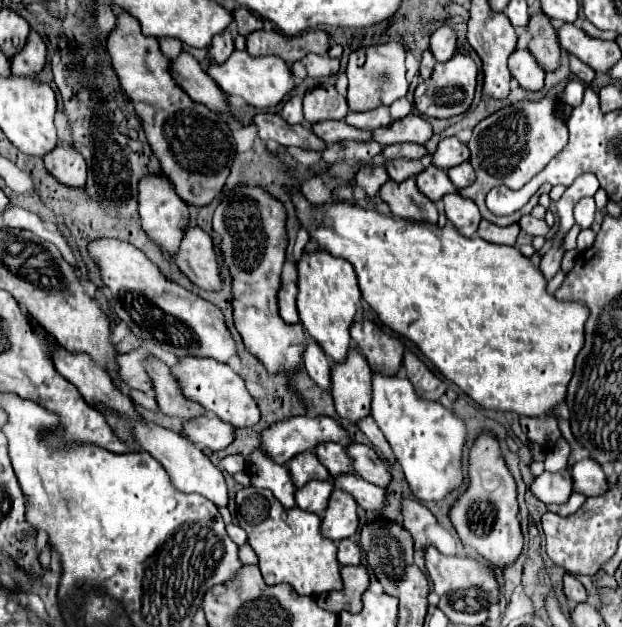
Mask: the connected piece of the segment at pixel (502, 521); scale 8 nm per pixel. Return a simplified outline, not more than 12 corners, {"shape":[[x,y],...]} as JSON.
{"shape":[[498,439],[470,449],[450,507],[464,547],[494,565],[522,551],[516,483]]}

